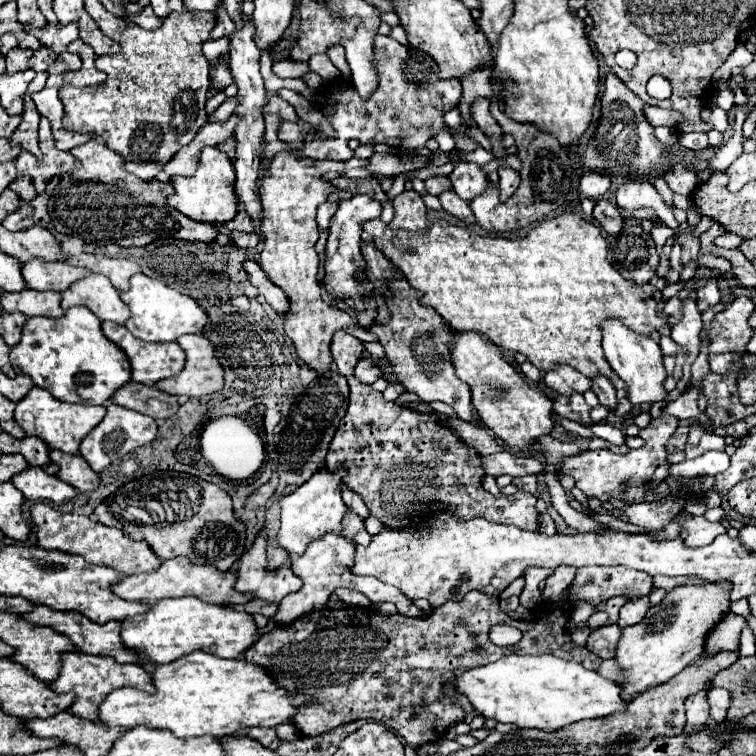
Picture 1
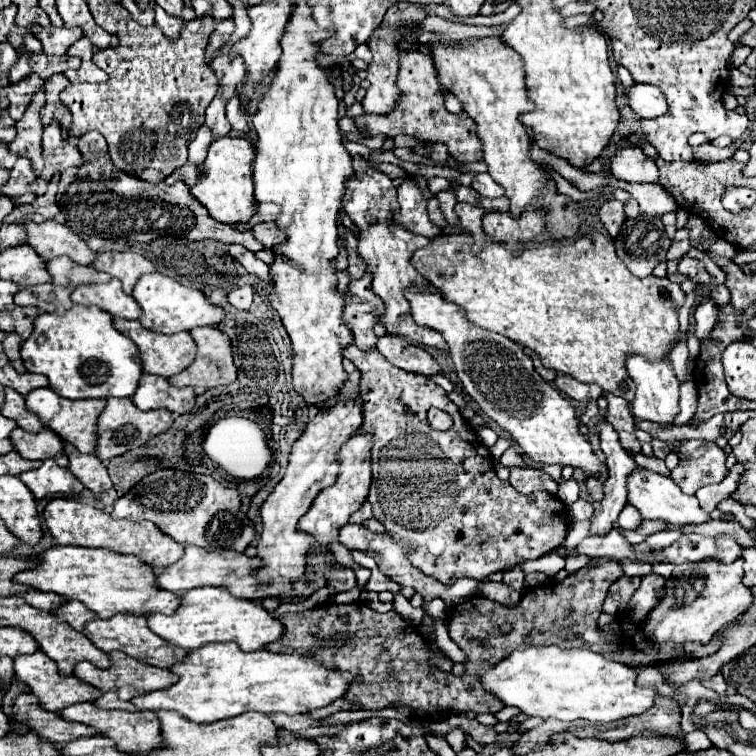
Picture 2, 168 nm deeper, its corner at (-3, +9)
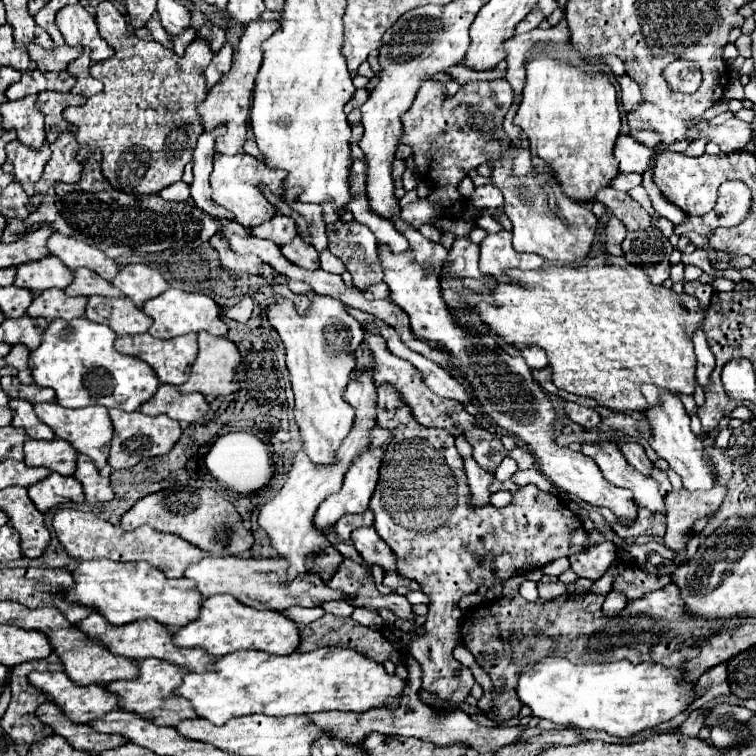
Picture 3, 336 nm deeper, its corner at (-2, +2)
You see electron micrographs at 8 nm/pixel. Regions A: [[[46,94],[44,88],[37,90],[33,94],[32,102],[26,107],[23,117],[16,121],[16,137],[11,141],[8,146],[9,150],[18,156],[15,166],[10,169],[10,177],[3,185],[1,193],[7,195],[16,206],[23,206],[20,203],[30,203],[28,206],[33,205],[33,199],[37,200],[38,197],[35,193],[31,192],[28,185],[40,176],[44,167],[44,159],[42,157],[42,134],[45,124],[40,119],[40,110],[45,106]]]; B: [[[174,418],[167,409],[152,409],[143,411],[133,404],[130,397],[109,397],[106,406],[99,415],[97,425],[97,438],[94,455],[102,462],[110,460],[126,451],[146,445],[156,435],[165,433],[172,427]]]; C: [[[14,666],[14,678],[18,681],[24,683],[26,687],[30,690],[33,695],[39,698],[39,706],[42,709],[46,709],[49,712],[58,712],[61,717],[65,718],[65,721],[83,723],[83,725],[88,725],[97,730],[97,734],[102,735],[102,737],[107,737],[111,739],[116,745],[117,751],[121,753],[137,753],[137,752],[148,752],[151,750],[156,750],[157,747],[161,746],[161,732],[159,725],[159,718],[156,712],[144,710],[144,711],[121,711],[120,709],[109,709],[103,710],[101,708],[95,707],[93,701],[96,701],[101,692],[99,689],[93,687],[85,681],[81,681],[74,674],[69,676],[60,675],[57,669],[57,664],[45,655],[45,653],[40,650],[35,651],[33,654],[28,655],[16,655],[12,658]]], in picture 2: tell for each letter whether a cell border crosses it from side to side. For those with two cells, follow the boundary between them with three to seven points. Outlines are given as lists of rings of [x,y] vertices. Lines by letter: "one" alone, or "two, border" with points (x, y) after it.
A: two, border (18, 156), (25, 156), (29, 160), (33, 172), (37, 176)
B: one
C: two, border (92, 702), (76, 702), (64, 706), (57, 711)

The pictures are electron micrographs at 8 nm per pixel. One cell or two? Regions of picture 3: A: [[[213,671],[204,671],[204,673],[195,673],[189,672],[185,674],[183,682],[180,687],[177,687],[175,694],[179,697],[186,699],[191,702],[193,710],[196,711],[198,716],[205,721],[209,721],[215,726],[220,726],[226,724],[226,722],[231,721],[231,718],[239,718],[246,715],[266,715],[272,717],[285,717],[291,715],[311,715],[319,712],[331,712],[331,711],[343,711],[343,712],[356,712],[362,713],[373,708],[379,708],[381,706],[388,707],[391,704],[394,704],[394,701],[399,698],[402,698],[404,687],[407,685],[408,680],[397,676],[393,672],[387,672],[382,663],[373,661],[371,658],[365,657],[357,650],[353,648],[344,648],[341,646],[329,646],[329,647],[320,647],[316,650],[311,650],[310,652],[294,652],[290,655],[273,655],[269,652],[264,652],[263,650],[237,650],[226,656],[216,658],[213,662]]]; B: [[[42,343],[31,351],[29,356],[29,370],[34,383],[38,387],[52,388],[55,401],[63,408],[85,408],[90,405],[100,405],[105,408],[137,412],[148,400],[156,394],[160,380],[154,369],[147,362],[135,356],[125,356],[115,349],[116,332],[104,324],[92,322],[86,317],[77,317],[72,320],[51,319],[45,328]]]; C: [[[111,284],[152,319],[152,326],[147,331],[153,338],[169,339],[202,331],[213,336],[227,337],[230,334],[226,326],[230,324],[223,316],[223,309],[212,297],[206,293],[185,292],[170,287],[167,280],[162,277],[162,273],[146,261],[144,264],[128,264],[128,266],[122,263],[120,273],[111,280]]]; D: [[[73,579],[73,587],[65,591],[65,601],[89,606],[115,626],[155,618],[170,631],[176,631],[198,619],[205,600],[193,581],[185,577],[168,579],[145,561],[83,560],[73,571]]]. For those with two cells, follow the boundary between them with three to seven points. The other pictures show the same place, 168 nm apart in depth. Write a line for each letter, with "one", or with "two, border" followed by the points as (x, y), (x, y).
A: one
B: one
C: two, border (171, 287), (149, 299), (143, 305), (143, 308)
D: one

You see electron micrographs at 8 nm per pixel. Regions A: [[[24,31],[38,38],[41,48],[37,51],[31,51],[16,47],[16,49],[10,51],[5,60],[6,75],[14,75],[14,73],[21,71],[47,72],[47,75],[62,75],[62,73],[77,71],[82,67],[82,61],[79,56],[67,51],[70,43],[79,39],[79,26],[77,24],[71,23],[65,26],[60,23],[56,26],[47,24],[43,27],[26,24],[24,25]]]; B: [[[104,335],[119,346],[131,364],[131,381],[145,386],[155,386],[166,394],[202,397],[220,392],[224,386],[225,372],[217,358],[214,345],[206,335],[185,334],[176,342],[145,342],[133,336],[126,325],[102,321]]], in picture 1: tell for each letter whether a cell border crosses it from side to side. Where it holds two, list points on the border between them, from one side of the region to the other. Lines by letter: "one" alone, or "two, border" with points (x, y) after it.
A: two, border (41, 47), (48, 47), (57, 53), (66, 51)
B: two, border (177, 341), (177, 344), (185, 353), (183, 368), (171, 377), (160, 379), (154, 385)

